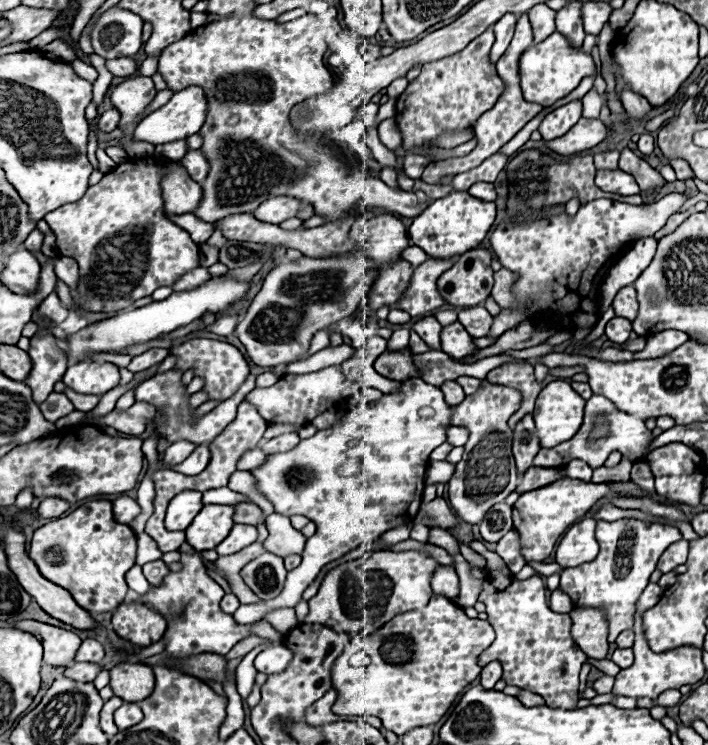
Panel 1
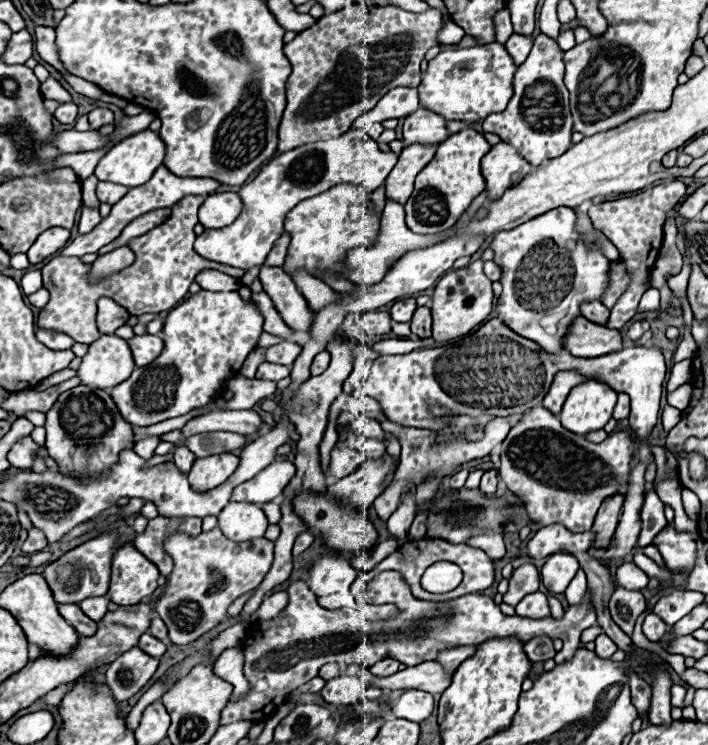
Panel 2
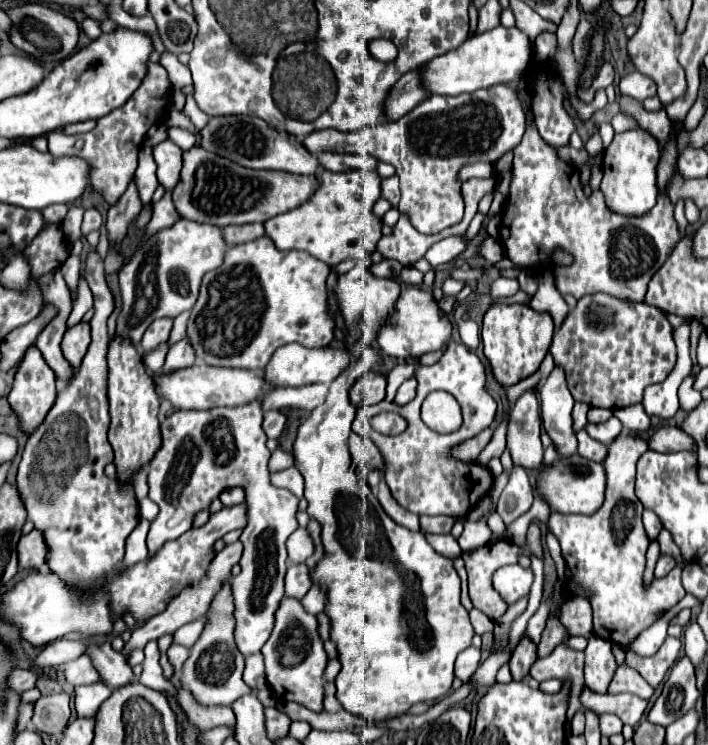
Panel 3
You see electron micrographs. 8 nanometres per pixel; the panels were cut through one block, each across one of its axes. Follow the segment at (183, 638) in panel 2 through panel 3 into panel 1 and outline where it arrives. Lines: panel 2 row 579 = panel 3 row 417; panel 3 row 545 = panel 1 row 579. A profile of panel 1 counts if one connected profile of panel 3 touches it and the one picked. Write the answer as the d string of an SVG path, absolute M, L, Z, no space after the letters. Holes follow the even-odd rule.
M266 552L256 560L248 562L240 570L240 576L256 596L260 596L262 600L270 600L282 592L286 580L286 568L280 556ZM161 559L144 564L144 566L142 566L142 570L144 570L144 576L148 578L148 582L150 582L152 586L160 586L160 584L162 584L162 580L170 574L168 566L166 566Z

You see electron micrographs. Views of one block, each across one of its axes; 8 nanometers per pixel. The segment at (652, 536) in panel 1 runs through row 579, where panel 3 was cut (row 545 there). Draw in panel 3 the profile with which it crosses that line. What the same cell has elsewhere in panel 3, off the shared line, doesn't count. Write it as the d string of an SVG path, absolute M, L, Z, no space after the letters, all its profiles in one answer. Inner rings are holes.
M622 434L608 448L608 458L604 468L608 470L608 494L604 506L592 516L572 516L552 512L548 528L556 534L562 556L570 570L570 578L564 584L566 598L584 596L590 600L594 610L594 634L608 642L626 646L626 664L634 668L652 688L664 680L666 672L676 664L678 652L682 648L680 640L672 640L670 648L660 648L660 656L640 656L630 646L638 640L640 632L650 628L664 612L674 608L686 594L680 574L682 568L674 568L668 576L644 584L646 568L646 550L650 546L648 534L642 524L642 506L634 494L634 476L636 462L648 450L648 444L642 438L632 438Z

